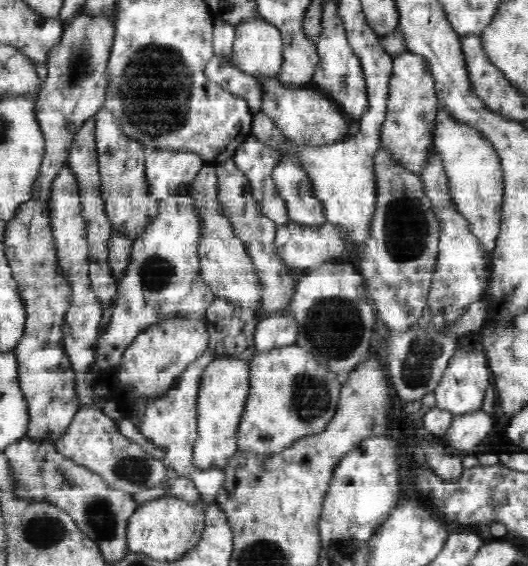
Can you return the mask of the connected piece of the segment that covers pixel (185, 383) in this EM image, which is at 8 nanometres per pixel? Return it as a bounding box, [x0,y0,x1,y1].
[124,349,225,505]

